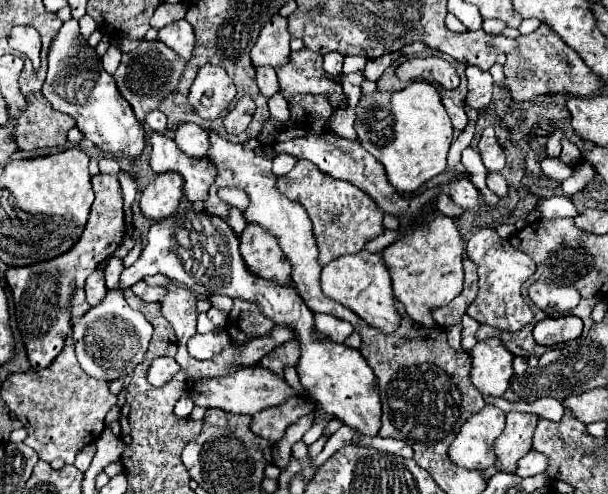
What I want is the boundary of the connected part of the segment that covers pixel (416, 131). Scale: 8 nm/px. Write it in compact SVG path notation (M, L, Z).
M426 81L410 83L406 89L400 89L398 93L388 93L388 91L376 89L372 95L362 95L356 105L354 129L358 133L362 147L382 163L390 185L400 193L412 193L428 179L446 171L446 155L448 155L448 149L454 139L454 135L452 135L454 129L452 129L450 117L442 105L442 99L440 99L436 87Z

